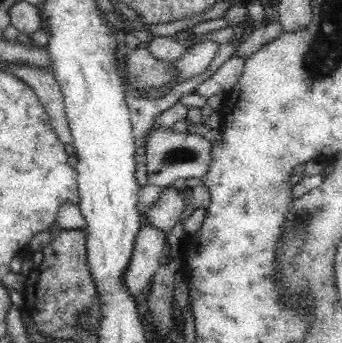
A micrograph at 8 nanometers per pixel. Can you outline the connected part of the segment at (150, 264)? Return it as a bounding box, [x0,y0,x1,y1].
[120,223,165,298]

